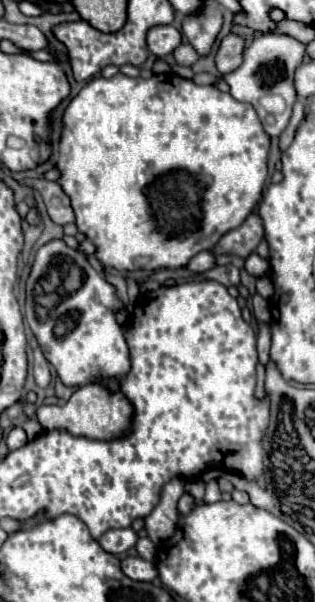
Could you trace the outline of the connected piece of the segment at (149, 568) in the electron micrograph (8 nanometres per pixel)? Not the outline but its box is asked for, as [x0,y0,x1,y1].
[121,557,157,581]

